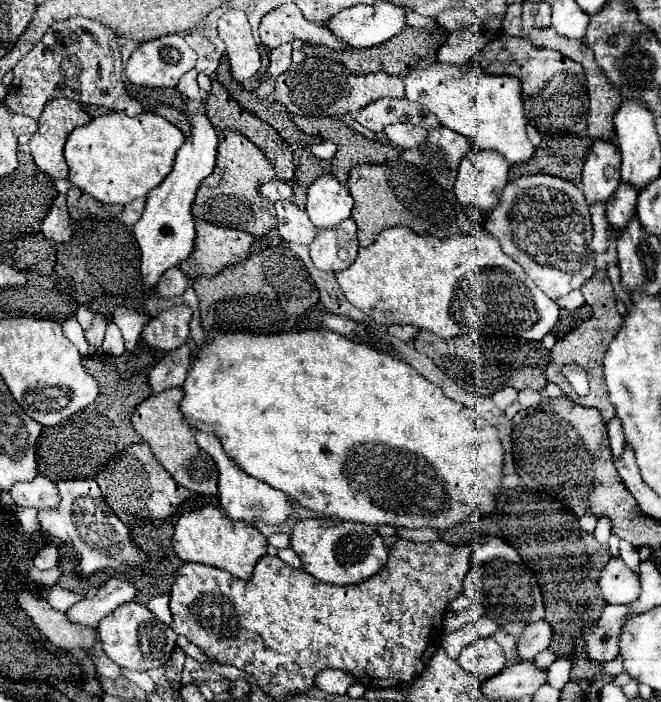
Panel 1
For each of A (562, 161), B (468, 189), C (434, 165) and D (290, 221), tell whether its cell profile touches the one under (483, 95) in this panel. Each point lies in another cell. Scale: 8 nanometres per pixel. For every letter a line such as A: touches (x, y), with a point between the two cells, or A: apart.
A: touches (525, 162)
B: touches (495, 152)
C: touches (459, 134)
D: apart

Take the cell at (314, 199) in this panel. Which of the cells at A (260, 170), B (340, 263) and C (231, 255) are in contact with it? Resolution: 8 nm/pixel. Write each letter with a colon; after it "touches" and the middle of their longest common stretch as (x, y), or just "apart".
A: apart
B: touches (334, 226)
C: apart

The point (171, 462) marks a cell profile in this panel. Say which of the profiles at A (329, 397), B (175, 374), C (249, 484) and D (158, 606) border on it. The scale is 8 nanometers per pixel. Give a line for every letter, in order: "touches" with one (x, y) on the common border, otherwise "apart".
A: touches (182, 410)
B: touches (167, 389)
C: touches (211, 458)
D: apart

